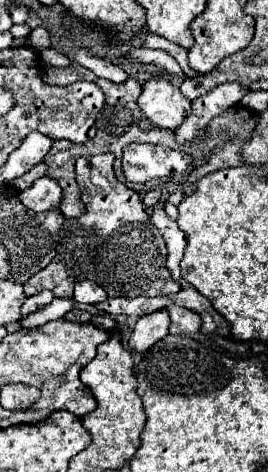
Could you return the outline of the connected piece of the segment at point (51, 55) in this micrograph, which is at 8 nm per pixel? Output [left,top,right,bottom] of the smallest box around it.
[41,50,71,68]

